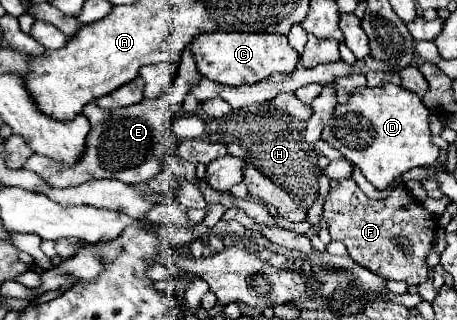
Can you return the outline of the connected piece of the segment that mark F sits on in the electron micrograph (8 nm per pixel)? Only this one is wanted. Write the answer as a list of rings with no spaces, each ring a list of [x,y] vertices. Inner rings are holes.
[[[352,178],[332,180],[330,192],[324,200],[324,222],[328,224],[332,240],[338,240],[346,246],[352,260],[370,272],[386,280],[404,280],[410,286],[418,286],[428,278],[426,256],[432,248],[436,234],[434,216],[410,196],[404,186],[396,186],[386,198],[372,200],[368,198]],[[404,236],[410,240],[412,256],[402,254],[392,238]]]

